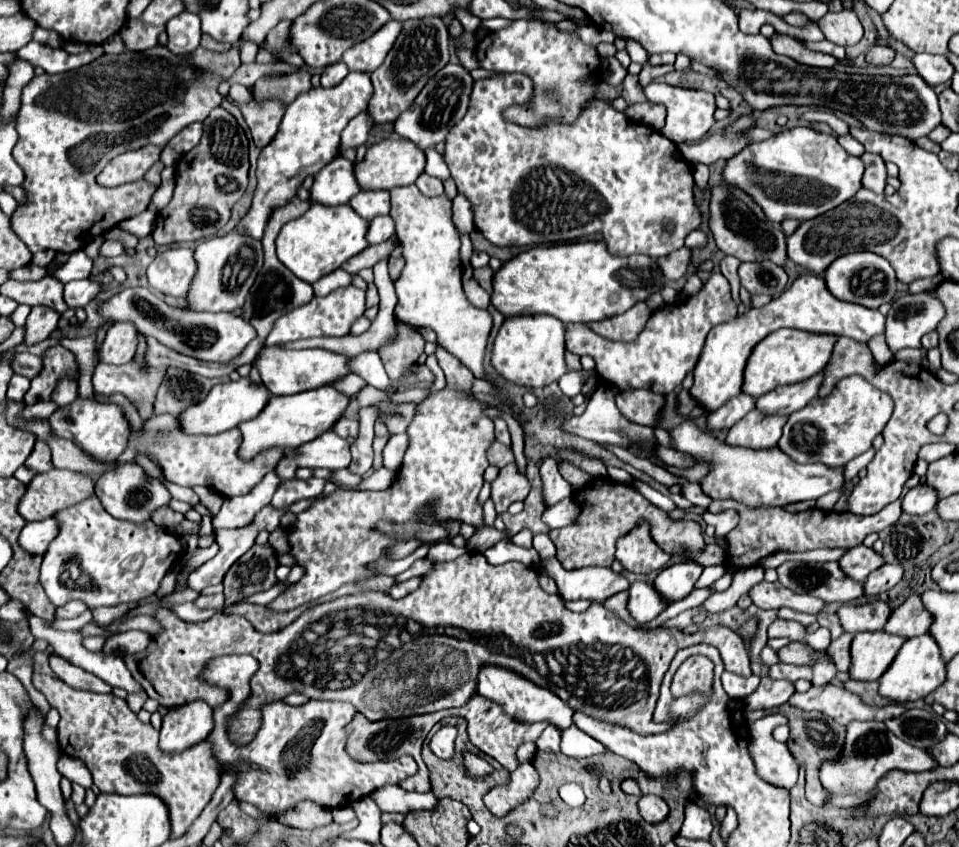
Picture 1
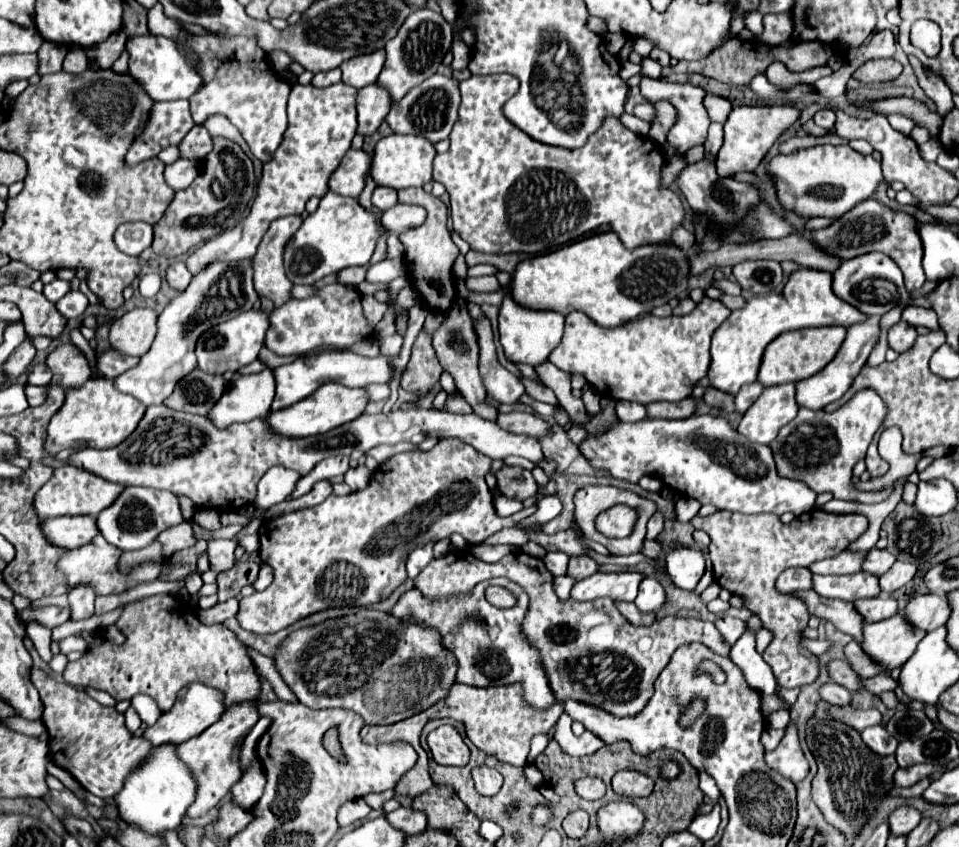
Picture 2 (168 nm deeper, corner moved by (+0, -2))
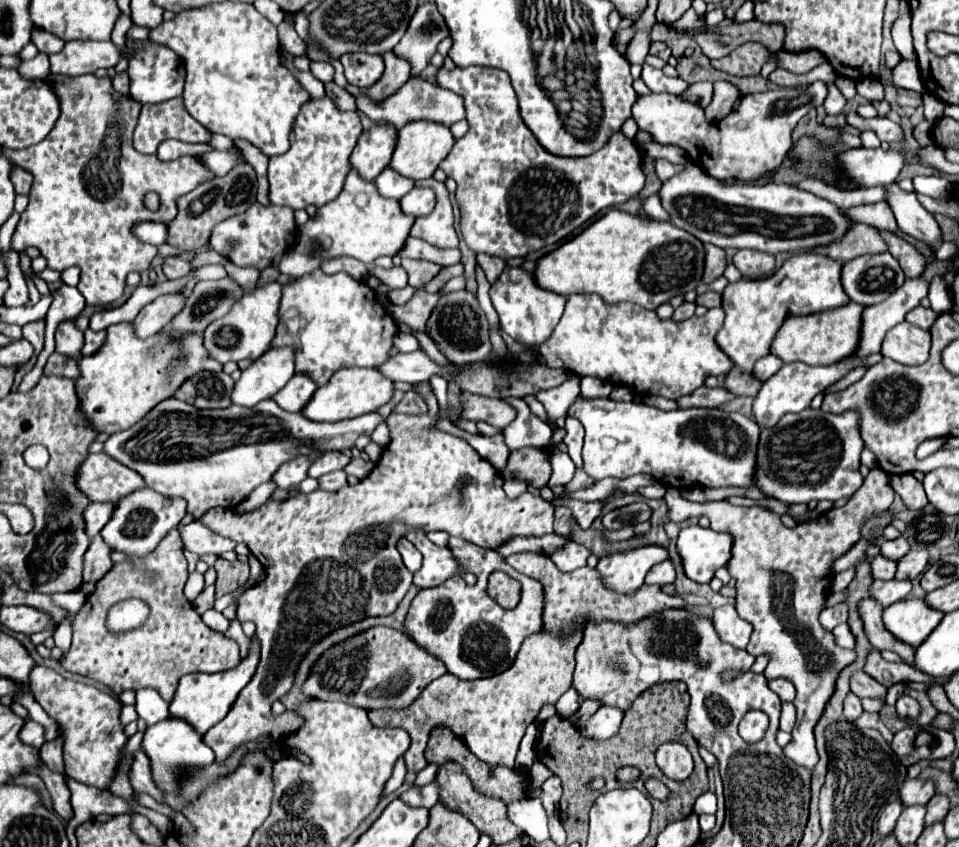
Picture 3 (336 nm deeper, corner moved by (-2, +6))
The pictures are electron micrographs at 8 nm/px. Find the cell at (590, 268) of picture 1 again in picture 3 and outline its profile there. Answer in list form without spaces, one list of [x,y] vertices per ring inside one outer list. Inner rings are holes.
[[[609,211],[585,231],[571,237],[555,251],[537,259],[535,283],[559,295],[595,293],[605,303],[635,303],[657,309],[675,295],[695,289],[703,273],[703,243],[667,221],[643,219],[623,211]]]

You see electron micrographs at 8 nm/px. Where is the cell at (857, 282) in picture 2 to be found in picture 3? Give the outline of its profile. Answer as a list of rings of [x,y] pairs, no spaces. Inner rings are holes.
[[[885,251],[847,261],[841,269],[841,283],[851,301],[869,307],[891,297],[905,283],[905,273]]]

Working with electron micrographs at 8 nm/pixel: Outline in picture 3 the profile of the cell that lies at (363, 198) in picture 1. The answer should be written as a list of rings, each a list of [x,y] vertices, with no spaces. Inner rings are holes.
[[[383,169],[383,173],[375,179],[375,187],[387,199],[401,199],[405,193],[413,189],[413,181],[397,173],[391,173],[391,169]]]

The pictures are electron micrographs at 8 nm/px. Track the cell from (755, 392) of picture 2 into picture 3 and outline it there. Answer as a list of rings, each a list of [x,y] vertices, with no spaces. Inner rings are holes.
[[[767,355],[761,361],[757,361],[755,369],[753,369],[753,377],[757,381],[767,381],[771,375],[775,375],[779,369],[783,367],[783,363],[775,357],[775,355]]]

